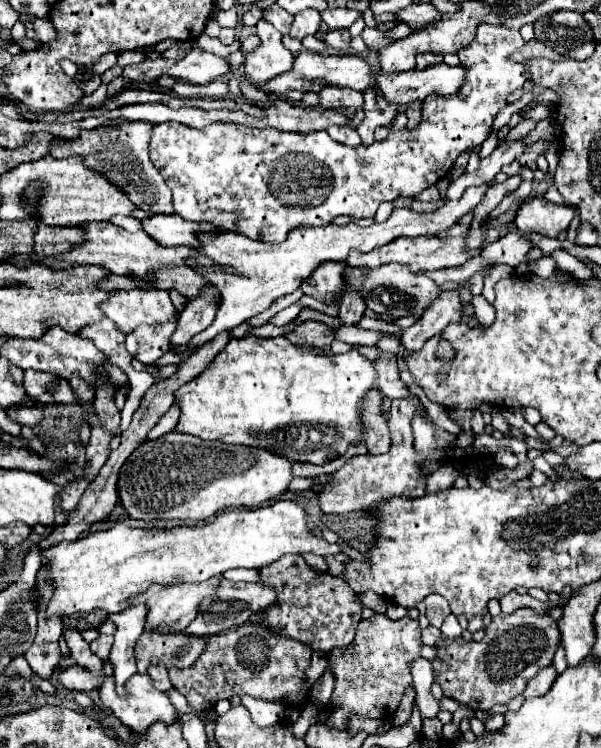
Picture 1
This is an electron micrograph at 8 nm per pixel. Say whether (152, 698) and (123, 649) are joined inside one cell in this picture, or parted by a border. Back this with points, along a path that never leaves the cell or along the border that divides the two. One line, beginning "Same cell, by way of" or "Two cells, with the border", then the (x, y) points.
Two cells, with the border (113, 676), (115, 677), (115, 688), (118, 695), (125, 697), (127, 695), (126, 681), (137, 675), (137, 673)

